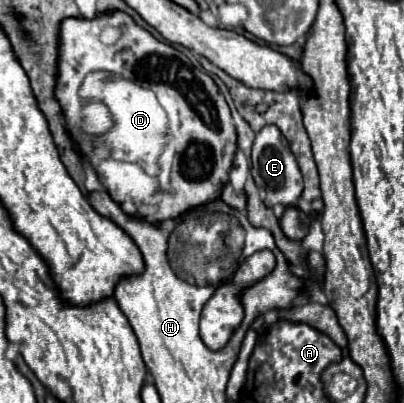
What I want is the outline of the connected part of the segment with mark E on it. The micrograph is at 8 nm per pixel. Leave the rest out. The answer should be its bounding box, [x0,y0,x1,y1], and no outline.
[251,126,303,206]

